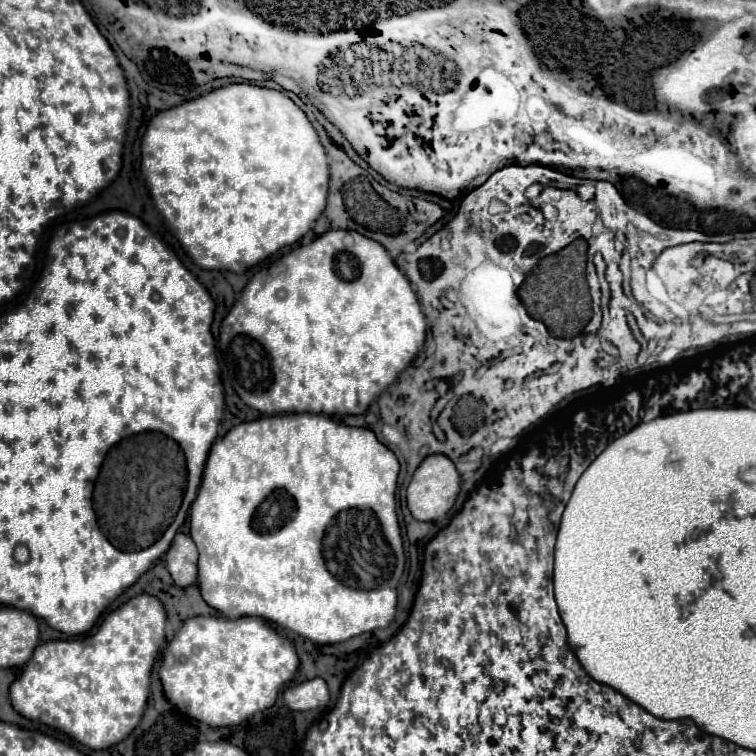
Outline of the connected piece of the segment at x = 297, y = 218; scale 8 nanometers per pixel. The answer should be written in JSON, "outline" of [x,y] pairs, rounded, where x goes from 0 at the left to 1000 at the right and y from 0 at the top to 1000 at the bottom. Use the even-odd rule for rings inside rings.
{"outline":[[[303,111],[271,127],[263,127],[258,132],[250,132],[239,140],[210,148],[197,161],[189,188],[187,188],[187,225],[194,235],[194,246],[197,246],[197,254],[208,278],[218,288],[226,307],[234,312],[242,331],[255,341],[255,347],[271,357],[303,357],[311,362],[321,362],[327,354],[369,333],[374,325],[385,325],[393,317],[398,317],[411,304],[411,296],[422,288],[422,283],[430,275],[433,243],[435,243],[435,209],[430,206],[430,198],[425,196],[425,188],[419,185],[419,175],[414,172],[403,148],[377,124],[366,119],[356,119],[356,116],[332,114],[332,111]]]}

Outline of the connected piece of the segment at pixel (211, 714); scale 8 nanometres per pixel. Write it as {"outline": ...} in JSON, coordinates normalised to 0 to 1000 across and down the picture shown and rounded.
{"outline":[[[258,815],[242,823],[239,833],[224,849],[218,881],[210,884],[218,921],[239,942],[279,960],[313,960],[332,950],[337,942],[353,939],[364,931],[369,913],[388,897],[396,881],[396,868],[388,852],[369,841],[351,820],[337,815],[321,815],[303,820],[295,815]]]}

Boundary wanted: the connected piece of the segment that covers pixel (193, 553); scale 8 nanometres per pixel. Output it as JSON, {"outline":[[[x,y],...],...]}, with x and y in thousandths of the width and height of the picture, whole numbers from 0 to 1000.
{"outline":[[[237,704],[231,709],[216,743],[234,775],[247,778],[261,770],[261,722],[247,706]]]}

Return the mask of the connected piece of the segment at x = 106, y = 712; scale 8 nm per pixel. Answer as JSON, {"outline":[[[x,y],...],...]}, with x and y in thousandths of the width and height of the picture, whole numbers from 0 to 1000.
{"outline":[[[184,786],[165,802],[142,812],[126,839],[49,854],[28,894],[15,905],[15,931],[28,947],[75,963],[120,992],[147,989],[165,979],[187,955],[197,923],[200,884],[213,852],[218,852],[218,804],[205,788]]]}

